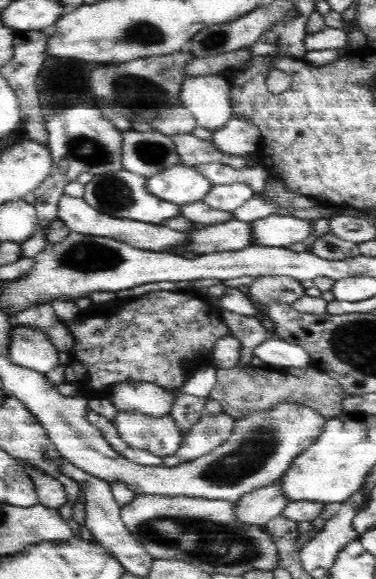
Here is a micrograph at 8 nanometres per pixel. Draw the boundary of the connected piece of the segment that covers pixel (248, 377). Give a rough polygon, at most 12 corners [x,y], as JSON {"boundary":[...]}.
{"boundary":[[251,362],[217,369],[207,398],[235,420],[280,402],[331,419],[348,395],[328,373]]}

